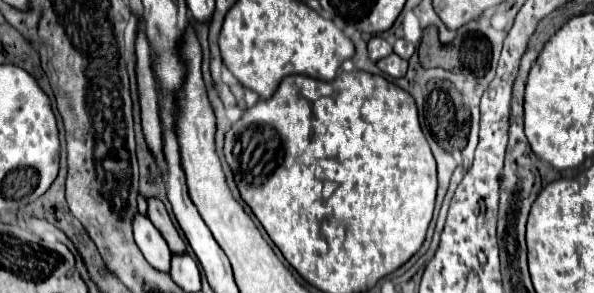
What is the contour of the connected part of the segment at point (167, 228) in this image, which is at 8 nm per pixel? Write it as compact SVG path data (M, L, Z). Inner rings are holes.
M147 198L147 214L149 214L149 220L155 224L155 228L161 232L161 236L165 238L165 242L169 244L171 252L177 252L177 254L185 252L185 244L179 238L179 232L175 230L163 202L157 198Z

